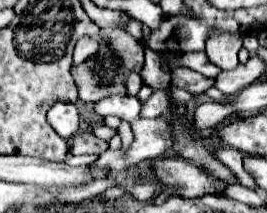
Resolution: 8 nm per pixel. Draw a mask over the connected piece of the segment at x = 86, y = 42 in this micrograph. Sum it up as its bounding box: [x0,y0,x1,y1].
[73,37,99,66]

